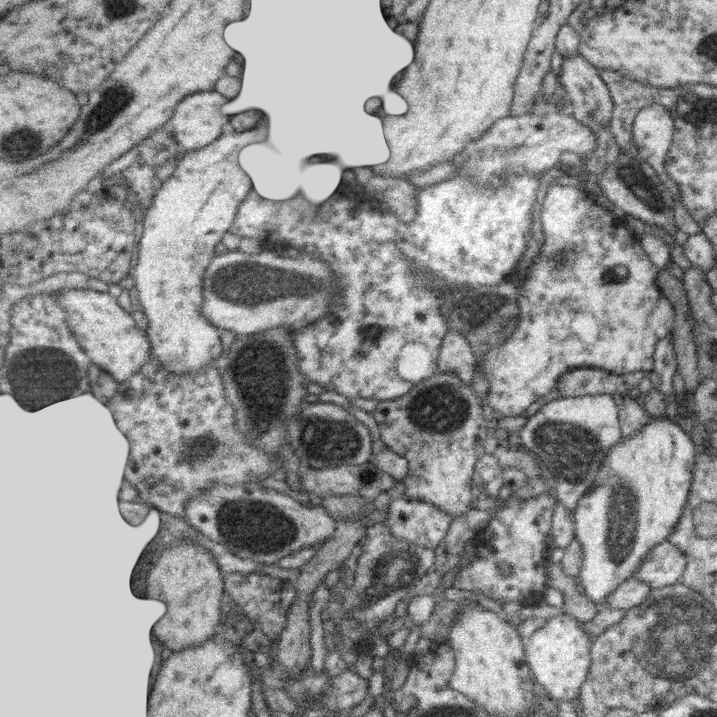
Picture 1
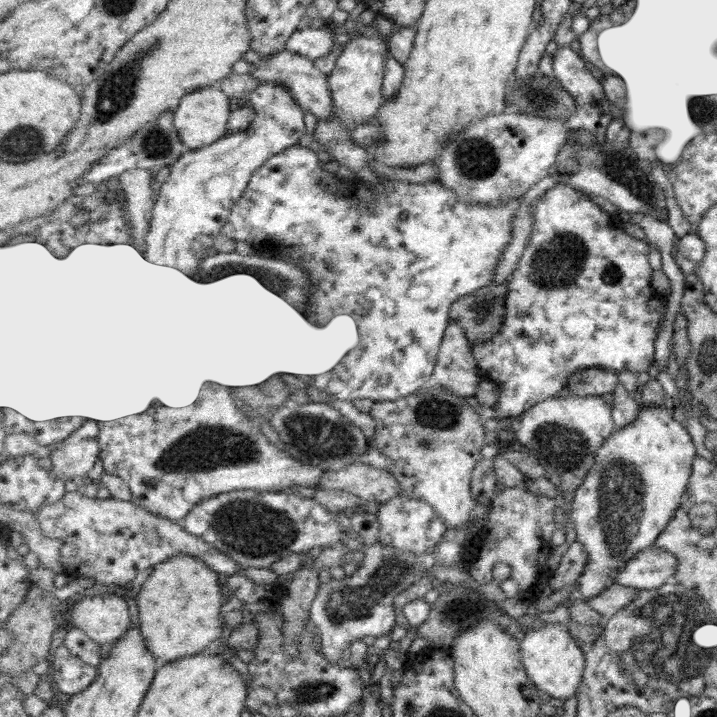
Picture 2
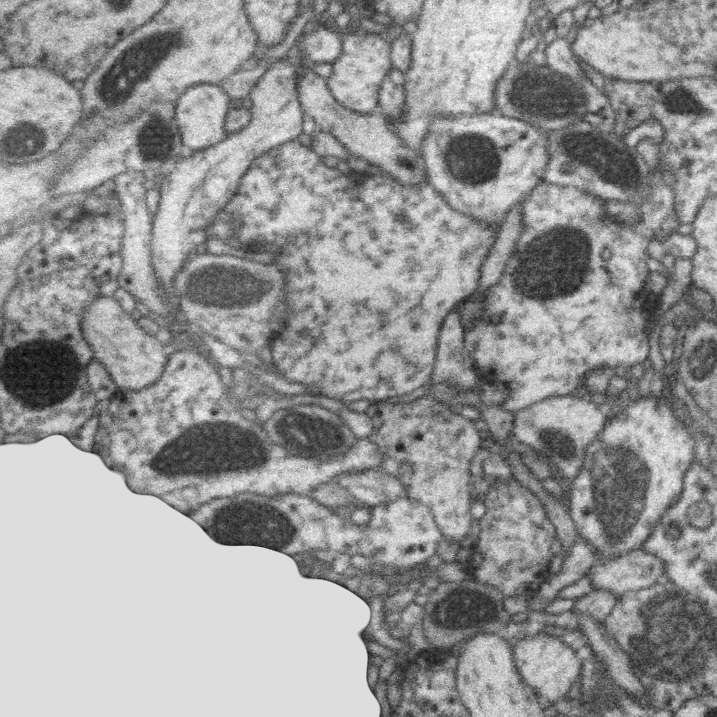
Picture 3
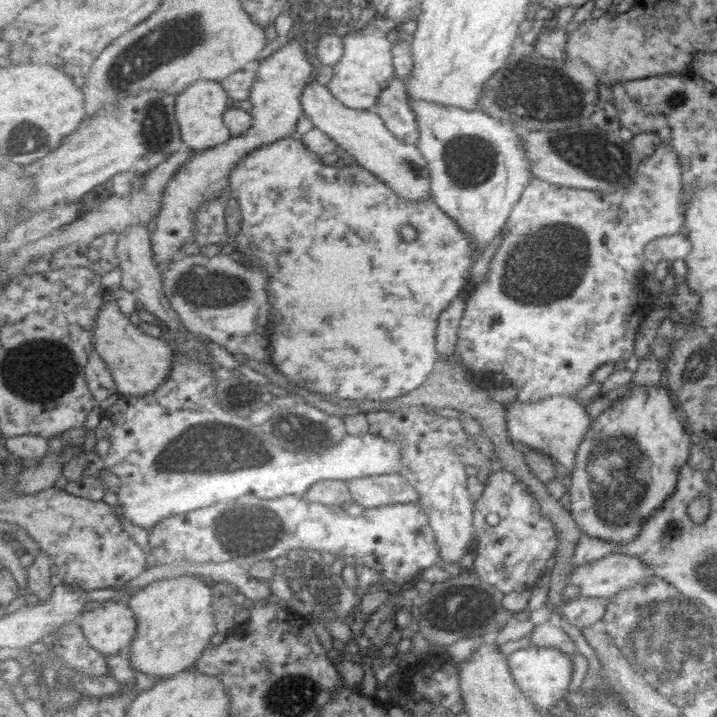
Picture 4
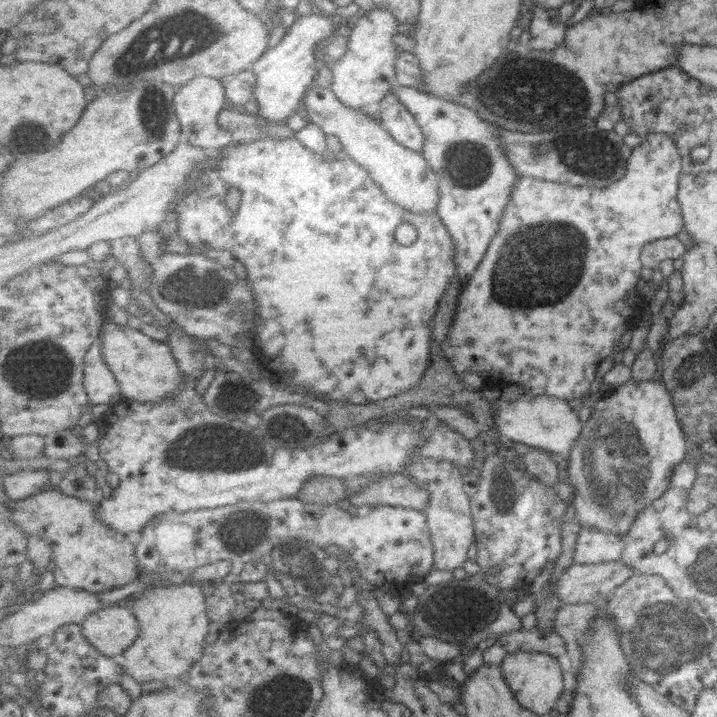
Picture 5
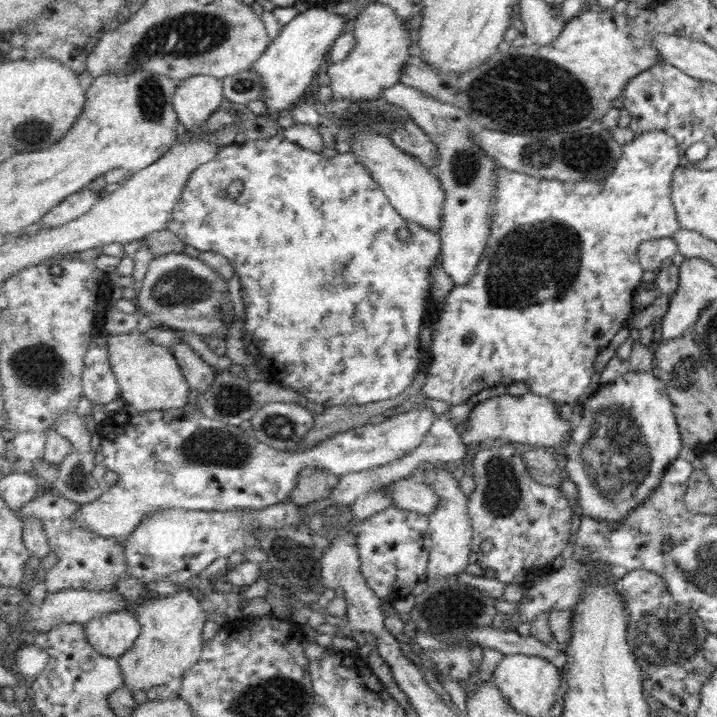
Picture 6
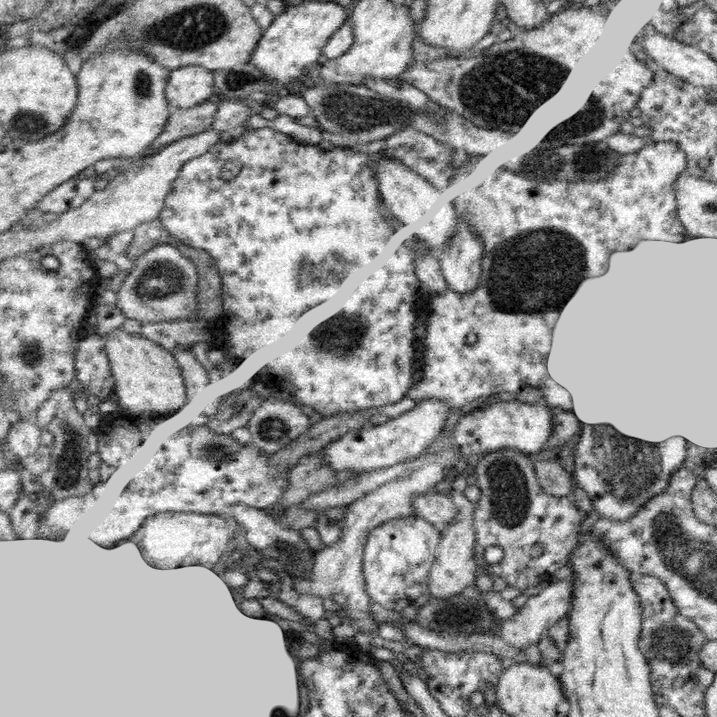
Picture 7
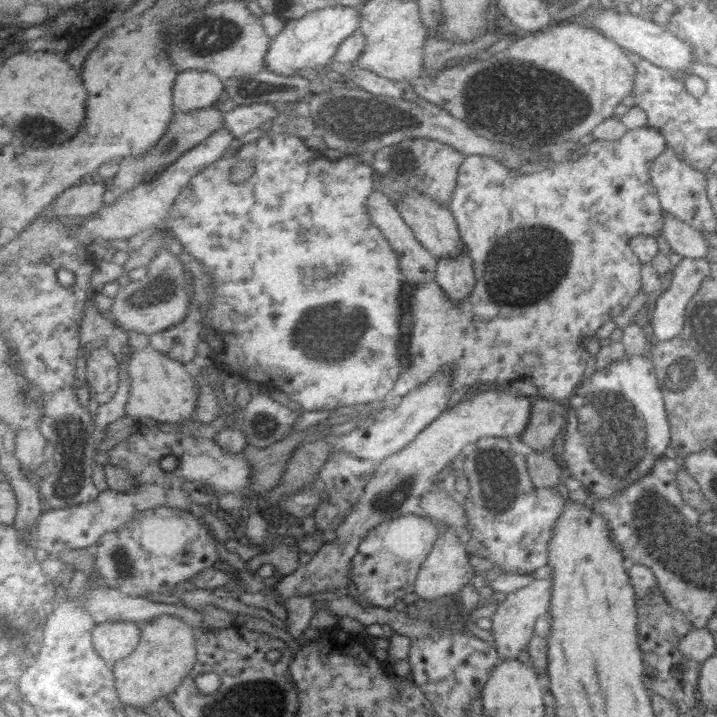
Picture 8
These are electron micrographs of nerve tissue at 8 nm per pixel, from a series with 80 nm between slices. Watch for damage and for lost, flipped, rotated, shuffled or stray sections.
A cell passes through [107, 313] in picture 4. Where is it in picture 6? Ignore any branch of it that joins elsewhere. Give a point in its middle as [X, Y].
[150, 378]

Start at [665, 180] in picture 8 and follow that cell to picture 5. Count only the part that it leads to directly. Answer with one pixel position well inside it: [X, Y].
[710, 216]

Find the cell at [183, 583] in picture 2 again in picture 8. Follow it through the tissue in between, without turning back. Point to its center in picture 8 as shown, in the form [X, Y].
[168, 654]

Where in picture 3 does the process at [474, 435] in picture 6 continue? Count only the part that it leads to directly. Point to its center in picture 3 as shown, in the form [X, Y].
[561, 429]

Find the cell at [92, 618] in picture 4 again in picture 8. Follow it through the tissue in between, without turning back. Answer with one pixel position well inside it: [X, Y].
[115, 641]

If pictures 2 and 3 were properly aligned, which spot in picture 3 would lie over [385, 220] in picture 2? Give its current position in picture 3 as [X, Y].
[385, 220]

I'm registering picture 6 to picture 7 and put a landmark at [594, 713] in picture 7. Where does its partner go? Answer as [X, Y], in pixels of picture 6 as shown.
[586, 706]

